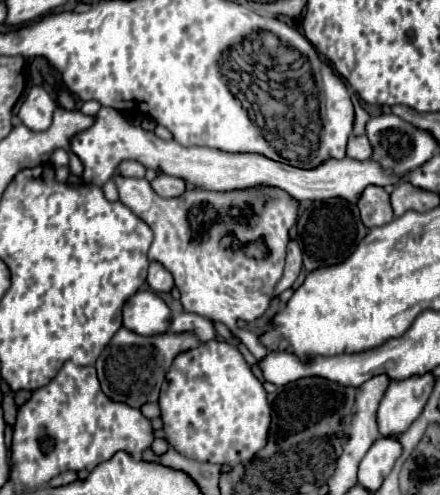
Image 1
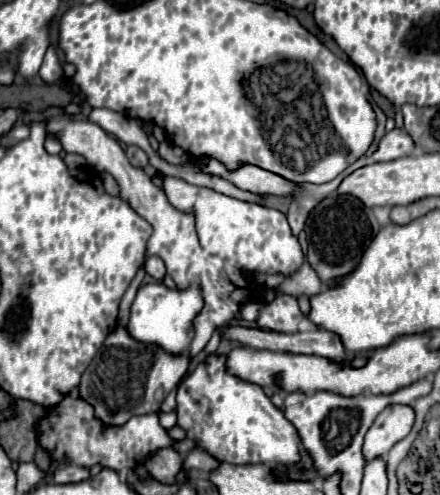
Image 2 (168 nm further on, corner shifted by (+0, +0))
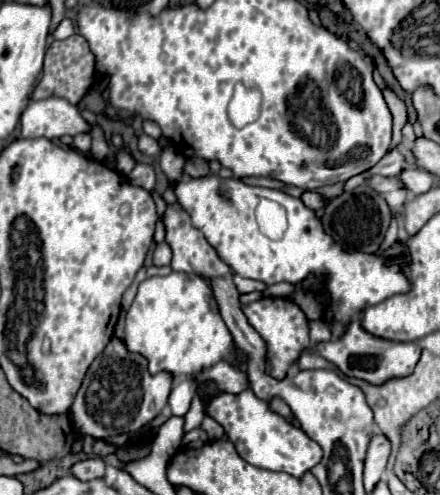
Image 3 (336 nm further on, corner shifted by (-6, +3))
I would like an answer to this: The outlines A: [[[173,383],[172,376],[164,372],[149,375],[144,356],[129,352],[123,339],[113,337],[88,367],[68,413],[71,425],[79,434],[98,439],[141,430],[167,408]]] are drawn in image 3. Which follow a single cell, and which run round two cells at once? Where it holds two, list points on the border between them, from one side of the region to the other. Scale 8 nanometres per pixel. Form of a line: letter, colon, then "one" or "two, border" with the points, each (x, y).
A: one

